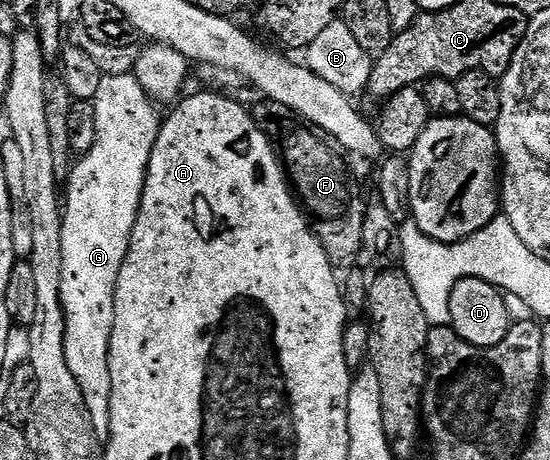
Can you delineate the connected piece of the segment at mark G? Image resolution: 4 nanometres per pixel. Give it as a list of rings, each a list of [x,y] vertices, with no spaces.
[[[134,73],[104,75],[93,102],[97,113],[97,141],[93,149],[89,149],[89,153],[70,168],[65,179],[61,229],[61,305],[67,318],[65,361],[69,365],[69,373],[73,373],[81,389],[81,397],[85,397],[89,417],[93,417],[93,429],[97,429],[97,437],[103,441],[109,435],[109,345],[115,316],[115,286],[123,268],[125,253],[129,253],[129,241],[141,205],[149,157],[159,136],[161,114],[160,108],[147,96],[145,89],[141,89]]]

